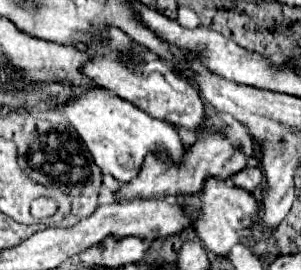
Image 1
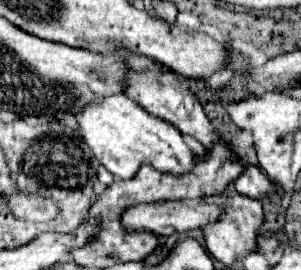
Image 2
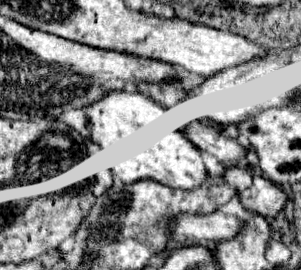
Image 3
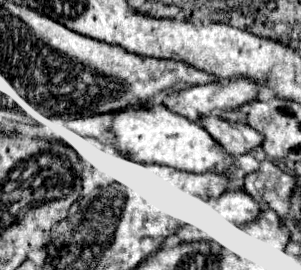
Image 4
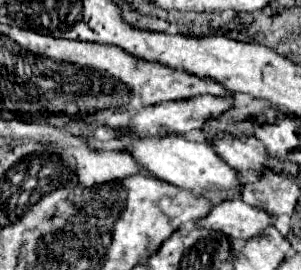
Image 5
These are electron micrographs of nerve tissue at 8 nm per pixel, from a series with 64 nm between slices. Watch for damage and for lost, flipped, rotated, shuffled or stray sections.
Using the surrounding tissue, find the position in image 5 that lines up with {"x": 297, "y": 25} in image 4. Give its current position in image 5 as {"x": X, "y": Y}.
{"x": 292, "y": 34}

